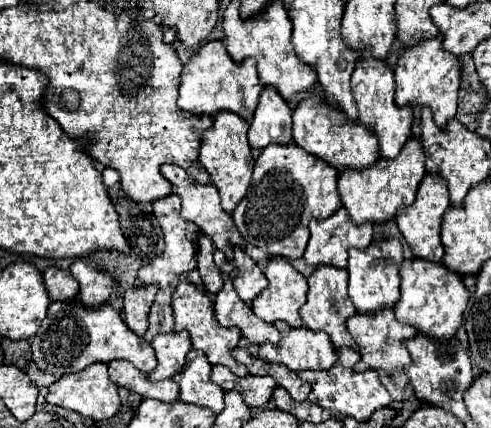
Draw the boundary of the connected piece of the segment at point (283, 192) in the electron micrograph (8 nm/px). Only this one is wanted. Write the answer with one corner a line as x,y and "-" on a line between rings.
268,144
254,164
248,194
232,212
234,224
246,242
264,252
286,260
302,258
310,238
310,220
328,218
342,206
336,180
338,172
334,166
314,158
296,144

